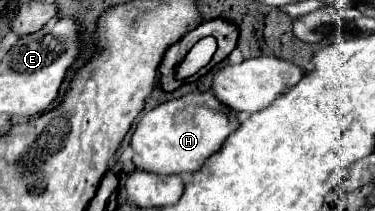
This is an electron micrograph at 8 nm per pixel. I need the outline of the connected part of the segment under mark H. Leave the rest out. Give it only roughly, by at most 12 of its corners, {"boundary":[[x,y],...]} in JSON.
{"boundary":[[211,92],[163,102],[131,136],[133,164],[197,172],[237,126]]}

